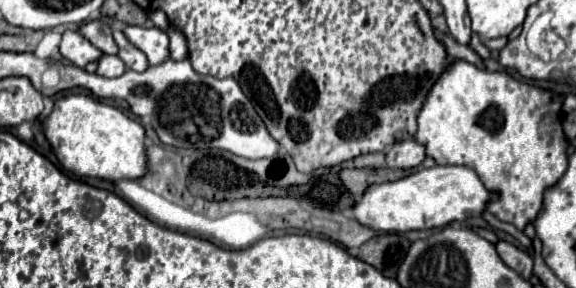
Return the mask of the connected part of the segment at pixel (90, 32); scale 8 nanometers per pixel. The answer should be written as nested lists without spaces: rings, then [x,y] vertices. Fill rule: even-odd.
[[[91,21],[87,25],[83,25],[79,29],[79,33],[89,39],[99,51],[103,51],[105,55],[117,55],[117,45],[113,41],[113,35],[111,35],[111,27],[105,25],[103,21]]]

